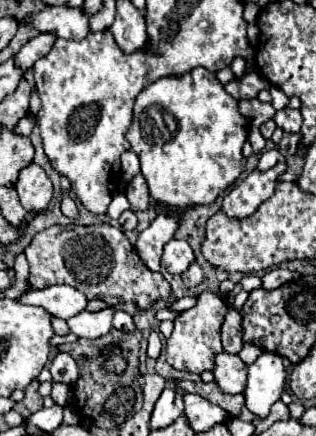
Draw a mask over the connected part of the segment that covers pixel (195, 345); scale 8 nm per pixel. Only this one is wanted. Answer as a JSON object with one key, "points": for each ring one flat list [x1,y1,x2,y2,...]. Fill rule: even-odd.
{"points":[[201,293,199,301,193,309,185,311,177,321,173,335,169,337,169,365,179,371,191,371,191,373,203,373,213,369,213,355,221,353,221,323,227,315,227,303,217,297,215,293]]}

